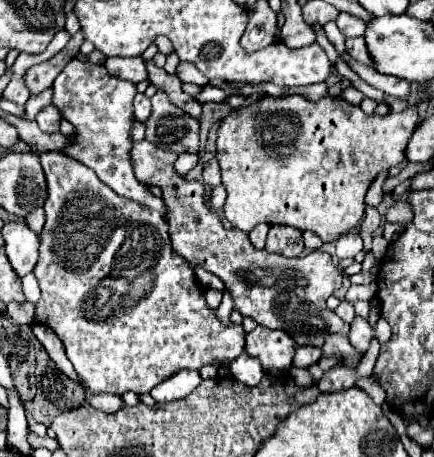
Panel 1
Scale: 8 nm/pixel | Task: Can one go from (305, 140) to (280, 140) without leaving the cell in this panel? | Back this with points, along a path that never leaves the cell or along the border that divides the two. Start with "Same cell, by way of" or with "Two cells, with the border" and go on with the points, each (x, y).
Same cell, by way of (293, 134)

